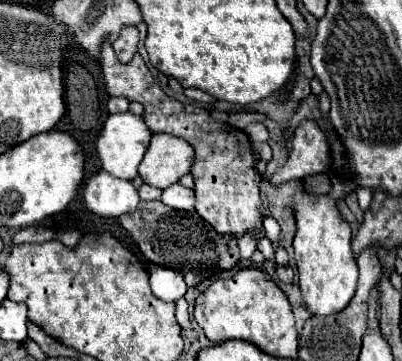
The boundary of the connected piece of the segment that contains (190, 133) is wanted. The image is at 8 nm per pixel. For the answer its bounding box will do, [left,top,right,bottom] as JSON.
[101,44,263,234]

